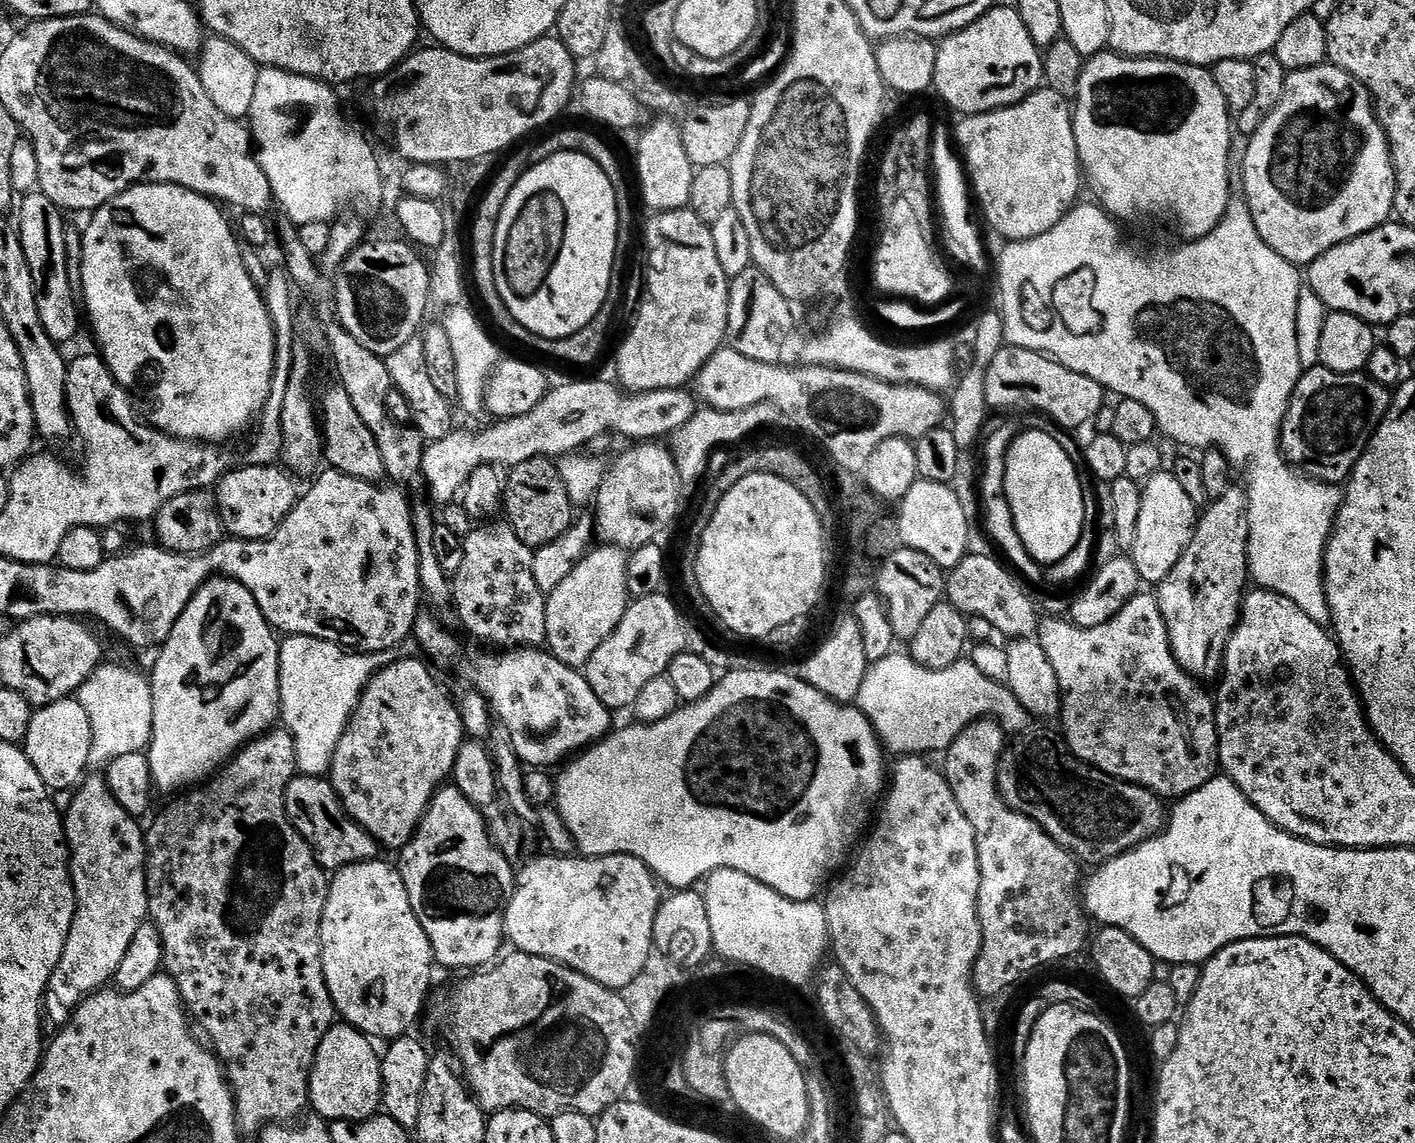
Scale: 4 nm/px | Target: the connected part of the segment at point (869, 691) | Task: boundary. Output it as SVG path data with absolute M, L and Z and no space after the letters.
M900 650L877 664L869 664L854 704L872 723L883 751L893 752L896 758L943 753L975 720L997 720L1008 734L1023 733L1030 722L1030 715L1011 690L1003 683L983 677L971 659L961 658L954 666L930 670L911 655L903 656Z

